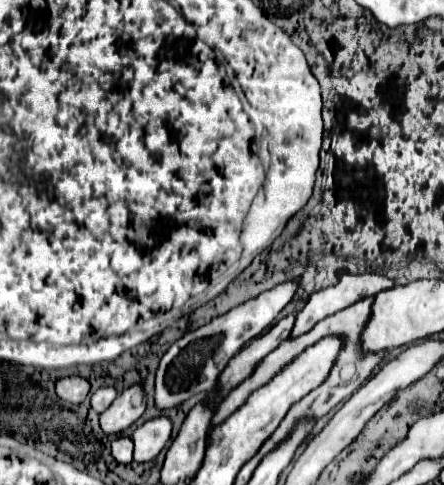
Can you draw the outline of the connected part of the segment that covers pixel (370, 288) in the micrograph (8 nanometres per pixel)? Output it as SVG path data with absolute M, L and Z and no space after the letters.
M373 272L341 274L335 286L329 286L311 294L305 308L297 312L297 320L295 320L291 336L297 338L299 334L309 332L309 328L313 328L325 316L335 314L337 310L343 310L361 298L379 294L381 290L387 290L393 286L395 282L391 278L385 278L383 274L373 274Z

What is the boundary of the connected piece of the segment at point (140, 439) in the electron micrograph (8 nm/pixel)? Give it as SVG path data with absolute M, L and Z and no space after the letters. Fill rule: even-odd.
M167 416L153 418L137 426L137 430L133 432L135 460L151 462L165 448L169 438L171 438L171 420Z

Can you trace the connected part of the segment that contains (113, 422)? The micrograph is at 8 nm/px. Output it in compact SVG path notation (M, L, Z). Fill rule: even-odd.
M135 382L133 386L123 390L113 400L113 404L103 412L101 430L105 434L119 434L133 422L137 422L145 412L145 408L147 408L147 394L143 392L143 386Z

